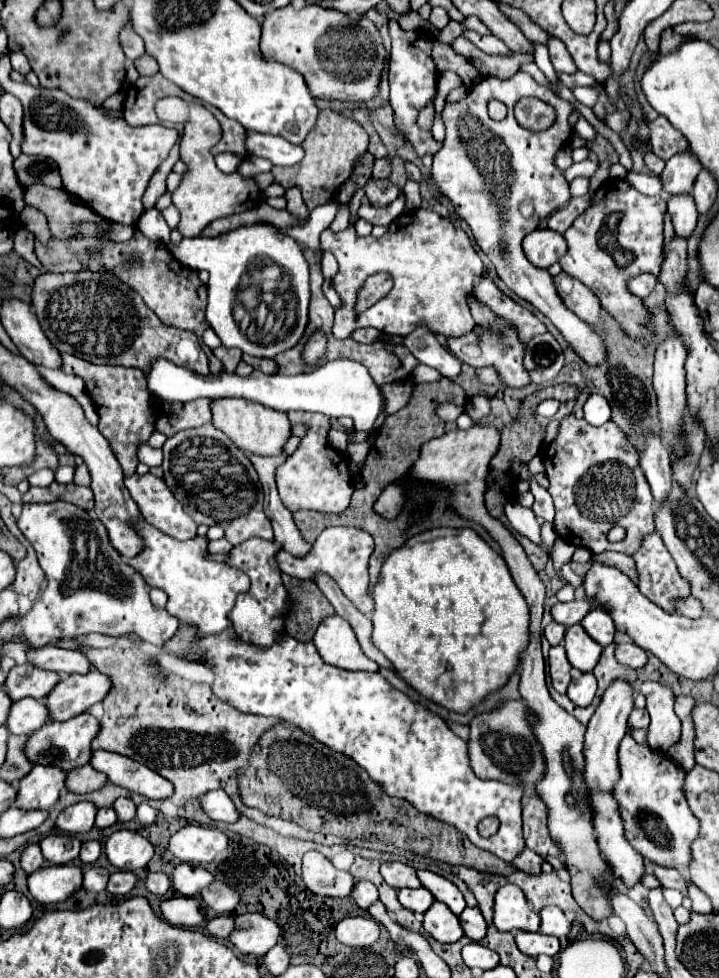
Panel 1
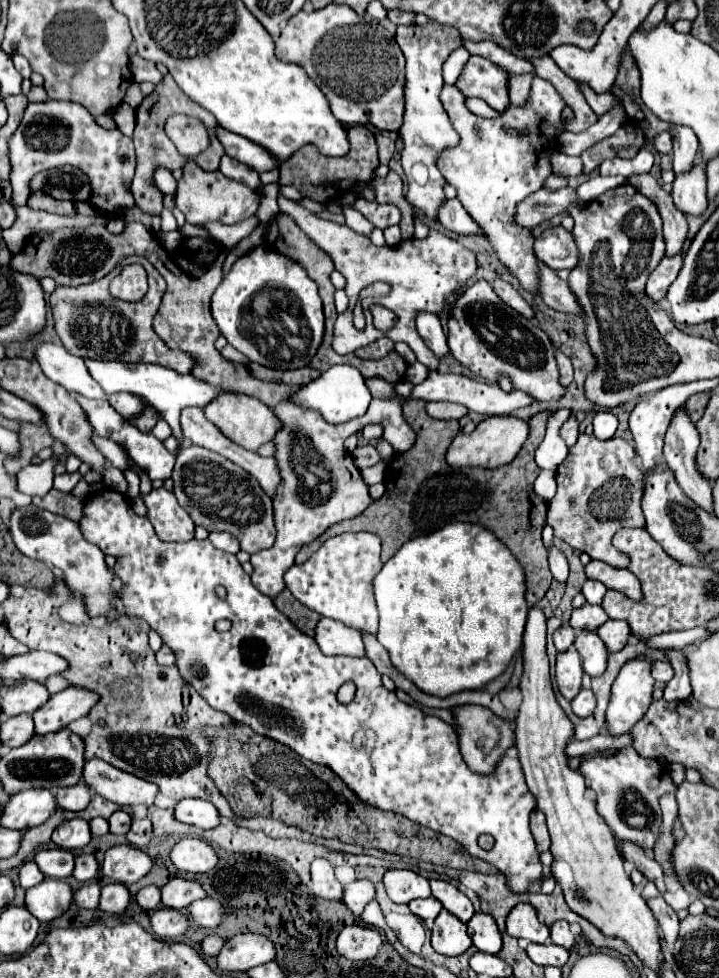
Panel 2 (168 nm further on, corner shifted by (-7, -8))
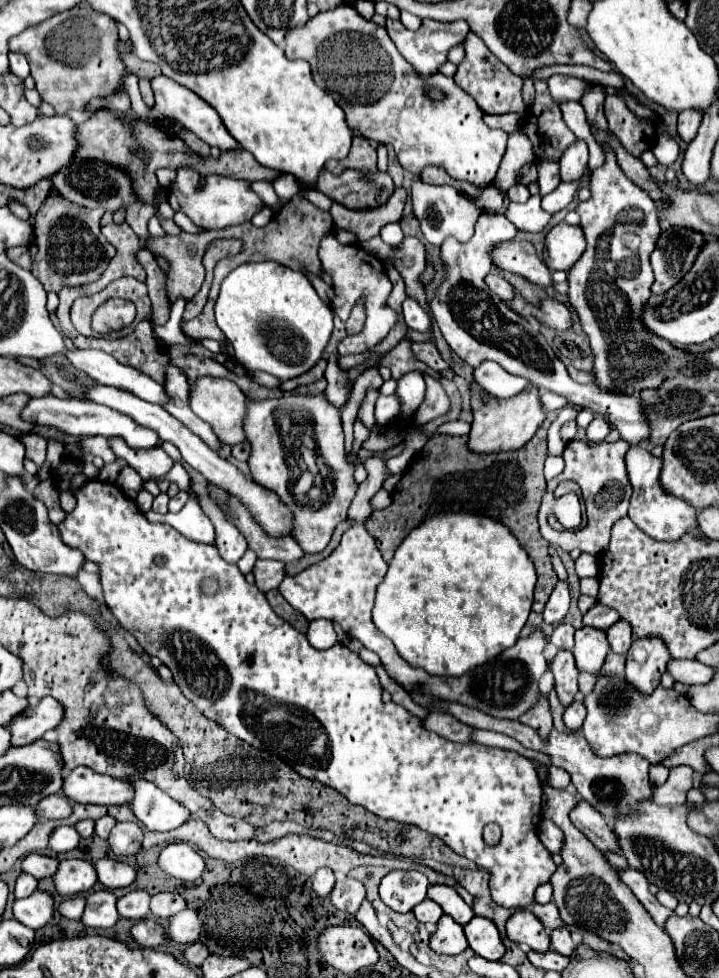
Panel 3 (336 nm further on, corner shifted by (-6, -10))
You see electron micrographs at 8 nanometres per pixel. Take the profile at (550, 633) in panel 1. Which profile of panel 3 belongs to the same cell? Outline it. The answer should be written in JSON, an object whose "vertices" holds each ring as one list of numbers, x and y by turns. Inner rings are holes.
{"vertices":[[559,623,559,625,553,629,549,641,551,641,553,645,557,645,559,649,567,649,567,651,571,651,573,633,575,633,575,627,573,627,573,625,569,625,569,623]]}

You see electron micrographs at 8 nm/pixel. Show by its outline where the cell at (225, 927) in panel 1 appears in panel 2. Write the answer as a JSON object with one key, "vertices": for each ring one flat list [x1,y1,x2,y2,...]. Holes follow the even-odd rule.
{"vertices":[[208,935,204,941,202,941,202,953,208,955,208,957,216,957,220,953,224,945,224,939,218,937,218,935]]}

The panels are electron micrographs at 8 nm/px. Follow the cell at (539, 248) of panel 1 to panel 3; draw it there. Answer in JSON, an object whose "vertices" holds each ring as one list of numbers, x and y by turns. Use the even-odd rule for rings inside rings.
{"vertices":[[555,225,545,237,543,261,551,271,569,271,585,251,581,227]]}

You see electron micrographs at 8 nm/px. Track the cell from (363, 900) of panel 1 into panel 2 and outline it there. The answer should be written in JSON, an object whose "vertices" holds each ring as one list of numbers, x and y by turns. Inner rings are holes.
{"vertices":[[356,879,344,887,342,903,354,913,362,915,368,901,374,899,374,885,368,879]]}

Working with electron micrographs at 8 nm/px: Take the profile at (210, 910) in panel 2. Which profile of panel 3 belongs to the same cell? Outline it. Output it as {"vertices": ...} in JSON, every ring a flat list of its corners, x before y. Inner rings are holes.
{"vertices":[[183,909,179,915,175,915,171,919,167,935,169,933,177,943,185,943,185,945,195,943,201,933,201,921,199,921,197,913,193,909]]}

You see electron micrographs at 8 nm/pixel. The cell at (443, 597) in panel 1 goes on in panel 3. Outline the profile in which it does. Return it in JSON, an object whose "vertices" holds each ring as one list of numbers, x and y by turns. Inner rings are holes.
{"vertices":[[459,513,433,515,433,519,429,519,427,523,421,523,419,527,415,527,415,531,411,531,411,535,407,535,407,539,403,539,403,543,399,545,399,551,395,551,395,557,389,563,389,571,387,571,385,579,377,585,375,607,373,607,373,621,375,621,377,629,395,643,399,655,411,667,419,667,419,669,427,671,429,675,459,677,459,675,465,675,465,673,481,667,483,663,495,659,499,653,503,653,505,649,515,645,515,641,519,637,519,631,523,629,523,625,527,623,527,617,531,613,535,579,537,577,535,577,535,567,533,567,531,559,519,547,515,537,507,531,507,527,503,527,501,523,497,523,497,521,489,519,489,517,481,517,481,515,459,515]]}

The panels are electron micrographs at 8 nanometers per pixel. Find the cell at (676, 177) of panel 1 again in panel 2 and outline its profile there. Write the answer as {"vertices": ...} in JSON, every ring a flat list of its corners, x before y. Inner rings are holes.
{"vertices":[[672,125,668,129,672,133,672,159,674,159,674,173,684,173,692,167,694,159,698,157,698,137,688,127]]}

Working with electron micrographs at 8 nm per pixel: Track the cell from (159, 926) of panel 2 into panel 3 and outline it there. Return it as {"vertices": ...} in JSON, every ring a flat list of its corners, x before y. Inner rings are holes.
{"vertices":[[143,919,131,927,131,935,141,947,159,947,165,941,167,931,155,919]]}

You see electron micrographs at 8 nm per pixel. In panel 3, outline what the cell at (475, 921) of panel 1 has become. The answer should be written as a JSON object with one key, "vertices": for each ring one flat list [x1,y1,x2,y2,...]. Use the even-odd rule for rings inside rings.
{"vertices":[[473,917,465,925,465,937,469,941,469,947,489,961,497,961,505,953,505,945,499,937,499,931,495,923,491,923,491,919,487,917]]}

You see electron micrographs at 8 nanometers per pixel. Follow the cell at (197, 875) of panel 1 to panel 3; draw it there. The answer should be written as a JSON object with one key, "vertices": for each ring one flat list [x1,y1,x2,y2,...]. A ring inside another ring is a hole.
{"vertices":[[157,893,151,897,151,913,161,919,169,919,183,911,185,907,187,901,179,893]]}

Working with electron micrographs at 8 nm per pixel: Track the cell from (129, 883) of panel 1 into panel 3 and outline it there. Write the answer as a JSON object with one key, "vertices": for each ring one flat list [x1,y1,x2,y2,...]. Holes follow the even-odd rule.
{"vertices":[[95,891,87,895,87,907,81,917,83,925,95,929,109,929,117,923,117,919,117,897,111,891]]}

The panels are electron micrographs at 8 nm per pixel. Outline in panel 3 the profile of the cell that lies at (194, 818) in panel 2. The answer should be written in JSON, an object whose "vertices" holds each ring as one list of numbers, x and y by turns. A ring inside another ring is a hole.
{"vertices":[[131,779,135,785,135,799,131,803,133,813,149,831,173,831,191,819,191,811,159,791,153,783,143,779]]}

